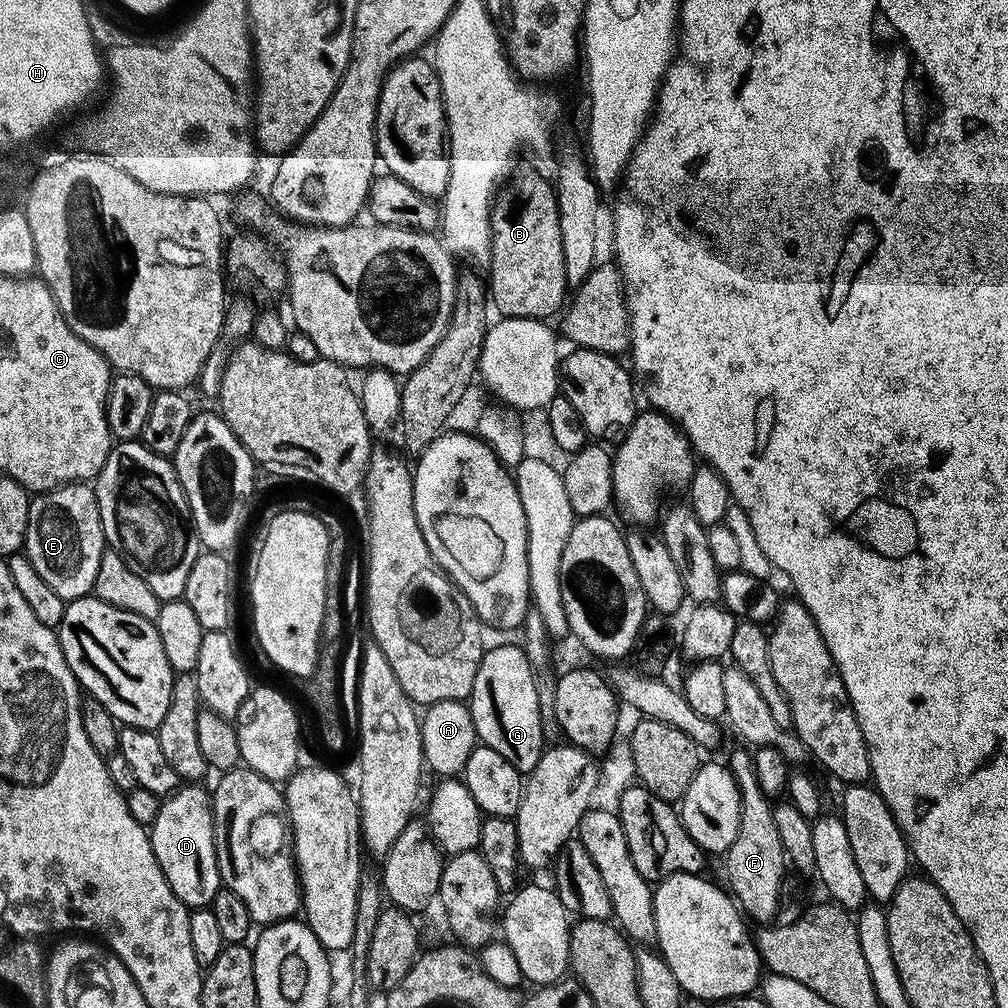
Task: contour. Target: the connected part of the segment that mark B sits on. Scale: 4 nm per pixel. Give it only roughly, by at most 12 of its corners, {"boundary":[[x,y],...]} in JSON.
{"boundary":[[551,183],[492,205],[490,304],[547,321],[570,289]]}

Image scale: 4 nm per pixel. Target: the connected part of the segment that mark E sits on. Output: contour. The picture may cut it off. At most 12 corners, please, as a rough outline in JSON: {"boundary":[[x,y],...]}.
{"boundary":[[96,489],[31,497],[23,551],[66,602],[95,589]]}

